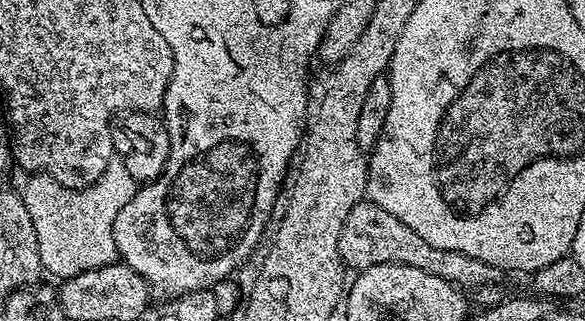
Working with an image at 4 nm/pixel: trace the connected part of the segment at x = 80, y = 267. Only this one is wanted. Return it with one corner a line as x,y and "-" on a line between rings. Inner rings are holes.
111,160
102,177
88,188
66,188
45,174
34,174
29,179
26,189
21,189
20,195
28,214
32,214
32,226
36,226
36,238
40,242
42,267
49,275
51,272
57,278
65,278
80,274
84,270
115,263
118,251
114,241
114,219
136,191
136,181
132,174
128,174
128,170
124,170
121,160

